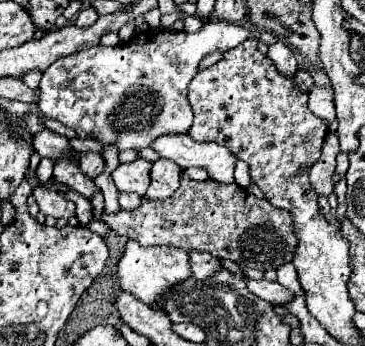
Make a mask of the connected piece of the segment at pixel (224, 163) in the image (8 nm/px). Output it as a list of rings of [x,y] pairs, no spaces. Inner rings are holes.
[[[188,134],[182,136],[160,136],[152,148],[180,168],[198,166],[208,170],[210,178],[218,182],[230,182],[234,178],[234,168],[238,158],[216,142],[196,142]]]

